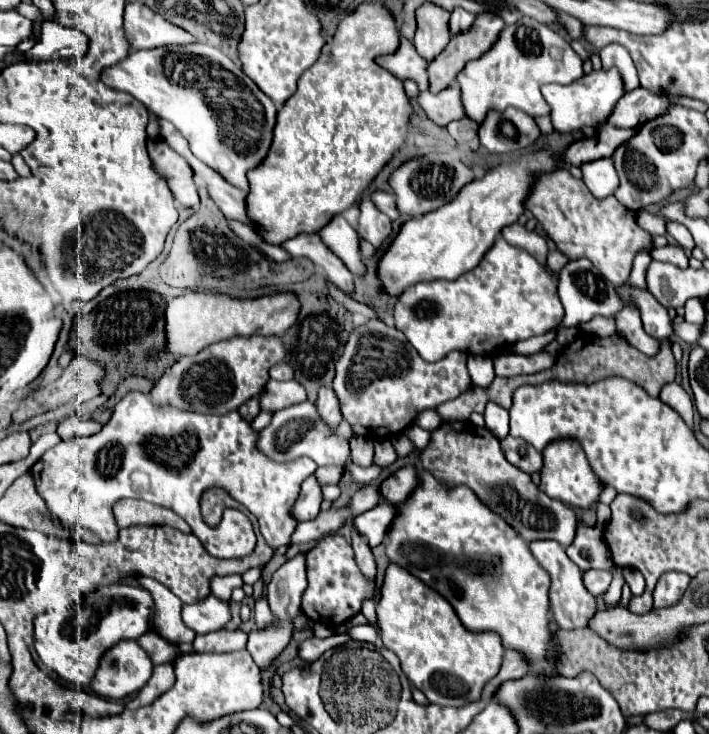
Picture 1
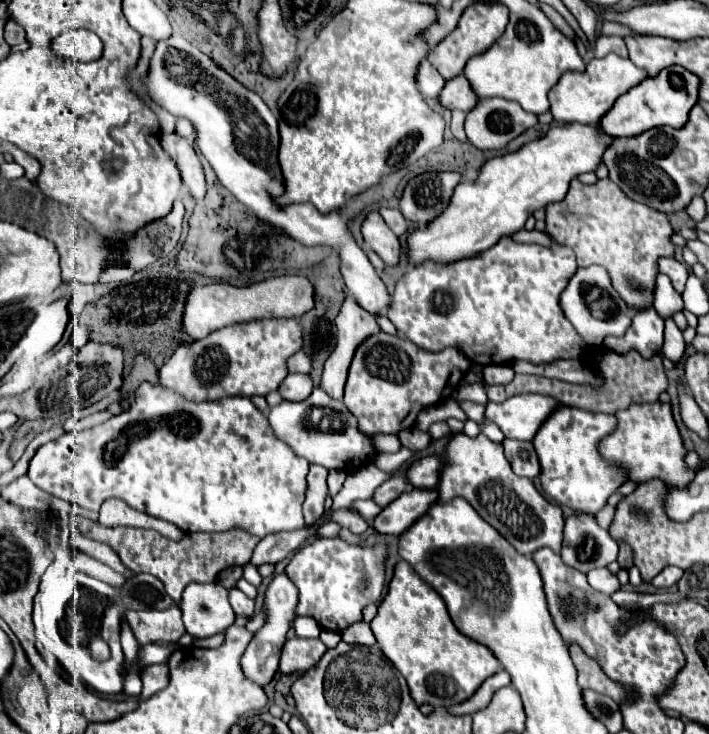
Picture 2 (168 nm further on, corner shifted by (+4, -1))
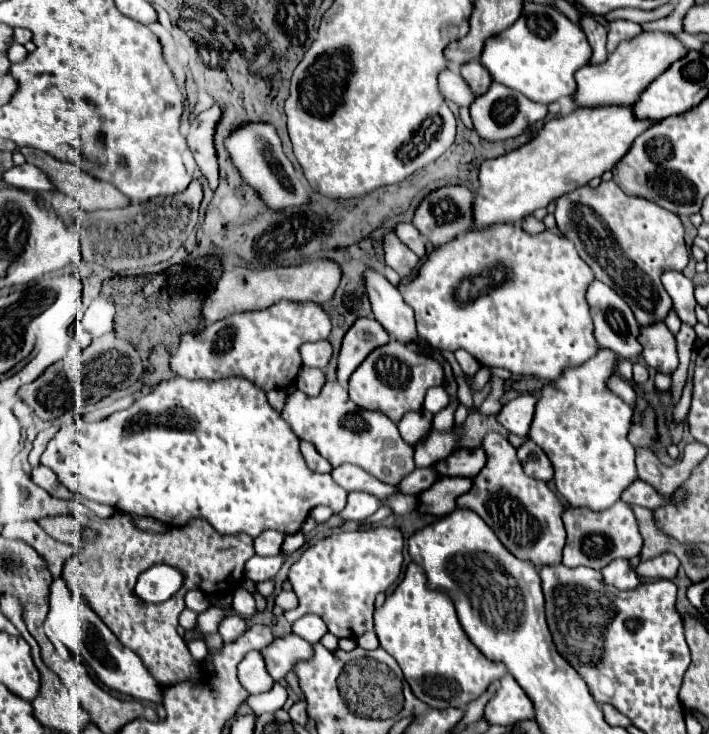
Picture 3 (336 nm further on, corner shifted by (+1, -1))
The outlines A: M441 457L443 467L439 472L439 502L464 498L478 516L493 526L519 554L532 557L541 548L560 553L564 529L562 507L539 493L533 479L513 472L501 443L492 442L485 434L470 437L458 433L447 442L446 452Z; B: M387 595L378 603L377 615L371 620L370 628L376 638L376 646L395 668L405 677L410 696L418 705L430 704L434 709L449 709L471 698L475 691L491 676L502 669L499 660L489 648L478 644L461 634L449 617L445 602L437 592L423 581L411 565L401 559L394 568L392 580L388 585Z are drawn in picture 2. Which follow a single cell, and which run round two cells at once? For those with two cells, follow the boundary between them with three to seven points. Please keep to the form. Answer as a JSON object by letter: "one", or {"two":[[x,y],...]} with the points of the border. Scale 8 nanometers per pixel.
{"A":"one","B":"one"}

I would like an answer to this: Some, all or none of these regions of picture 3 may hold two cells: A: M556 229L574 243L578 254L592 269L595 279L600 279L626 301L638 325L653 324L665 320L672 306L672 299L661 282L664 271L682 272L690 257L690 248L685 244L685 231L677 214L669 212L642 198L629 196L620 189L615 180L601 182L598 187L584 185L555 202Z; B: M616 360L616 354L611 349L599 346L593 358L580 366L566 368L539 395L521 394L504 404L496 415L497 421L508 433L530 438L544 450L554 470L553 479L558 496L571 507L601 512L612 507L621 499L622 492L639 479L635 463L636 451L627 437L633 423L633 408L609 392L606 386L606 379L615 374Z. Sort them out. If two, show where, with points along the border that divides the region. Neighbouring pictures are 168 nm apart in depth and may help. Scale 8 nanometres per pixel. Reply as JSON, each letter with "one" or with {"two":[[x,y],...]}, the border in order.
{"A":"one","B":{"two":[[537,395],[533,416],[527,437]]}}

